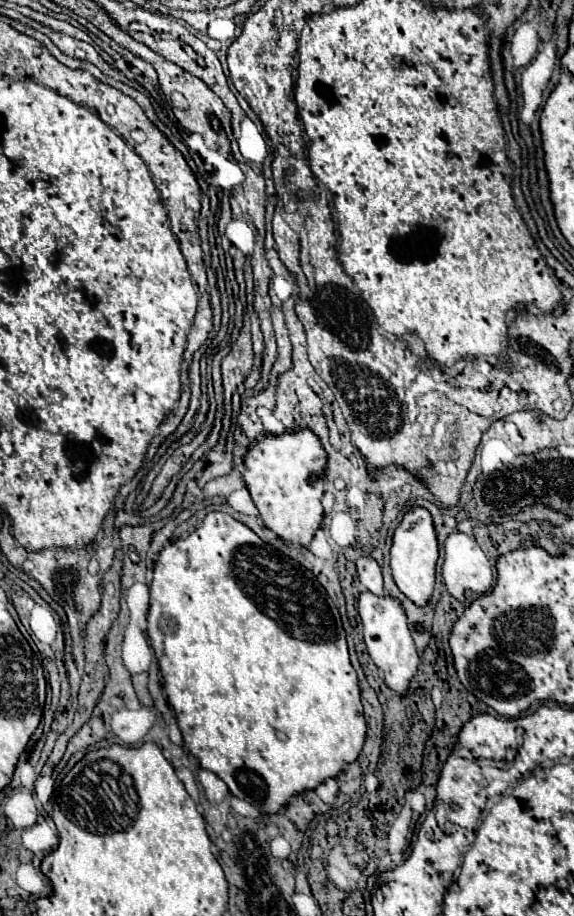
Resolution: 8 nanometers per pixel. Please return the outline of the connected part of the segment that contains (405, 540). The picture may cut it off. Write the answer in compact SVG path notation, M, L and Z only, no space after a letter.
M412 507L410 511L406 511L406 515L398 523L394 537L392 537L390 565L392 565L392 575L394 575L396 585L416 605L426 605L434 591L434 573L436 573L438 551L440 551L438 549L438 533L436 533L430 511L424 507Z

